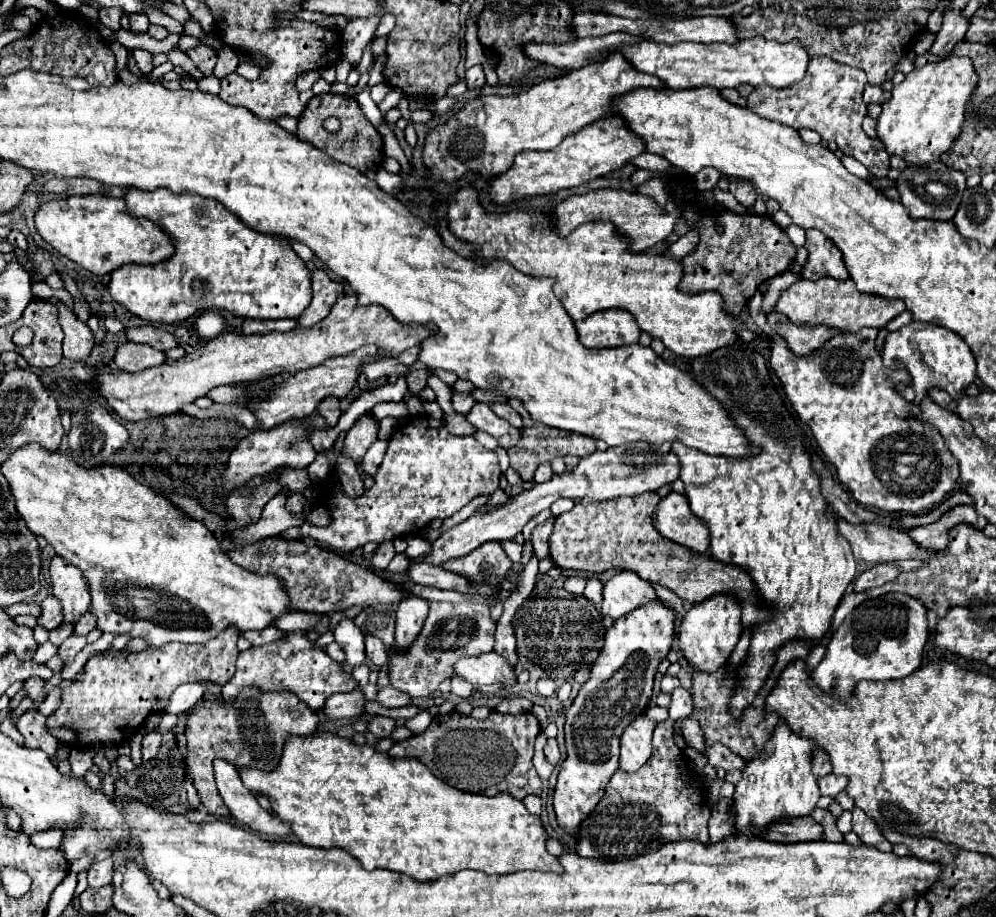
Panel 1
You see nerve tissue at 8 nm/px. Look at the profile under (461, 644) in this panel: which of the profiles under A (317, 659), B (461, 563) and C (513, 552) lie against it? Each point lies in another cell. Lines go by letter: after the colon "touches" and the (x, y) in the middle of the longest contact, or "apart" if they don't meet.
A: apart
B: apart
C: apart

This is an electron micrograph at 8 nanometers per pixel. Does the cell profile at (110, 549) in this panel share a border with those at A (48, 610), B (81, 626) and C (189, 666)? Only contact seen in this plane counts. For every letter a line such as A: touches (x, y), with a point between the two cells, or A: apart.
A: apart
B: touches (94, 617)
C: touches (198, 642)

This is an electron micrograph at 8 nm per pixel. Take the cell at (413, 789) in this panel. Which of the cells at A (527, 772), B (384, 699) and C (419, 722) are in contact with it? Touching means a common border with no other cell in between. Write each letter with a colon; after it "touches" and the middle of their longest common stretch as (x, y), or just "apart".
A: touches (449, 783)
B: apart
C: apart

